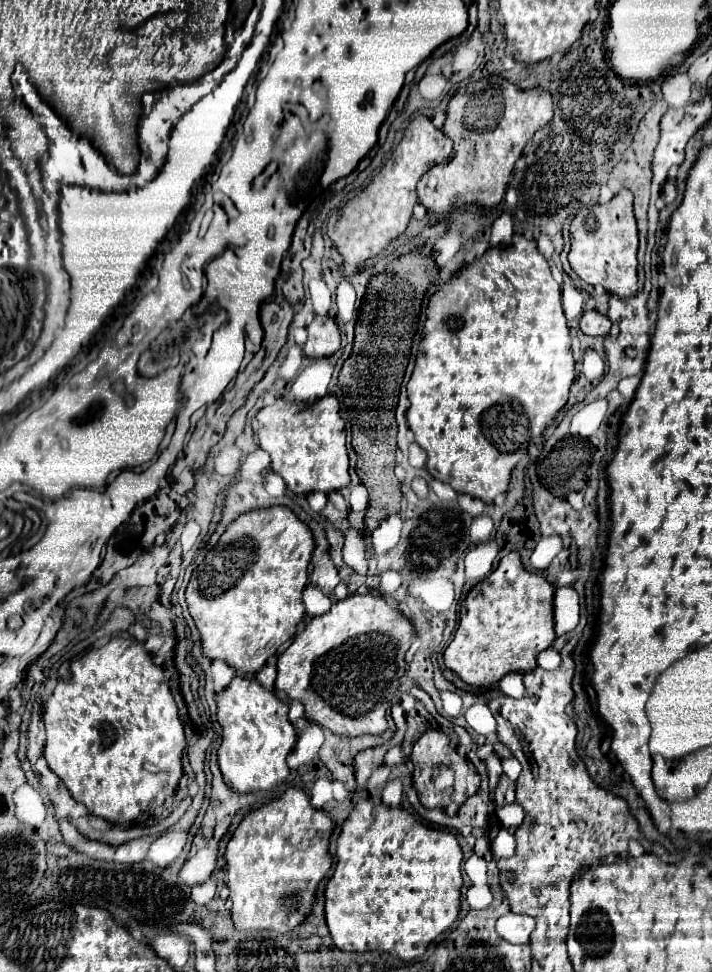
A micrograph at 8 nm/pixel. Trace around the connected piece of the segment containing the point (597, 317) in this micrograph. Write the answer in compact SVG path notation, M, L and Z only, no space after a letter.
M585 311L583 313L583 317L581 317L581 331L585 333L585 335L607 335L609 333L609 329L611 329L611 321L605 317L605 315L601 315L599 311Z

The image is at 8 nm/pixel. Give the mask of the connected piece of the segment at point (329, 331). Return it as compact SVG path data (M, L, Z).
M315 315L313 323L307 327L307 333L309 333L309 337L307 337L307 343L303 345L303 351L311 359L329 357L341 345L339 327L327 315L325 317L323 315Z

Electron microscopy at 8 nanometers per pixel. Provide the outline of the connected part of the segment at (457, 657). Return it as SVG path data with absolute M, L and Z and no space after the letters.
M519 553L505 555L499 567L467 593L459 627L443 653L445 667L471 687L489 687L507 673L535 669L537 655L555 641L553 593L553 585L543 575L525 571Z

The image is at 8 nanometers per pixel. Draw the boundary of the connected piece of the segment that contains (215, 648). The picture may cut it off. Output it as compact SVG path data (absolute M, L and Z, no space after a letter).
M283 505L265 507L263 511L247 511L239 515L221 535L215 549L207 551L205 559L193 569L185 597L189 613L201 633L203 653L209 659L221 659L239 673L255 675L283 643L291 641L297 625L305 615L301 593L309 583L309 563L315 549L311 529Z

